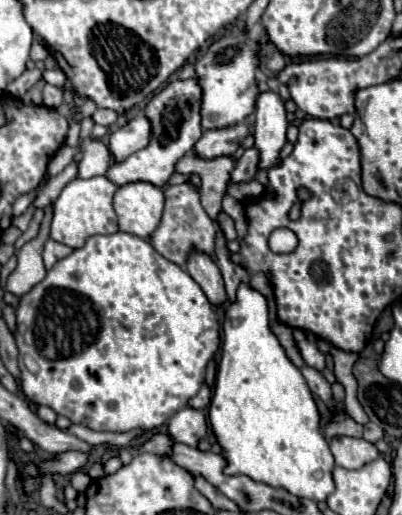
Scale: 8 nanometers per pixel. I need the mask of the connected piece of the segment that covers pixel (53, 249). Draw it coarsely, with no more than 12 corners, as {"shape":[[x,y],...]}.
{"shape":[[49,238],[43,248],[43,262],[49,270],[73,250]]}

